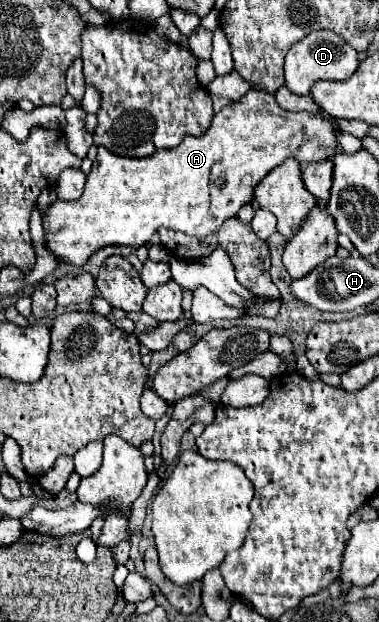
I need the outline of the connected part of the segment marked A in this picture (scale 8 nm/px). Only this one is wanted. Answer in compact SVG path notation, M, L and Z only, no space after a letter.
M249 91L241 101L225 105L211 123L211 129L203 137L185 137L181 145L173 149L161 149L159 153L143 159L127 159L113 155L99 147L97 161L87 175L85 191L77 201L57 199L43 217L43 227L49 239L49 251L63 263L81 267L91 253L107 245L139 247L145 245L159 227L183 231L195 237L207 237L215 233L227 219L235 217L239 209L253 201L253 189L259 181L287 157L297 159L301 165L331 159L337 153L339 141L335 133L339 127L321 115L307 111L293 113L277 105L275 97L267 91Z

